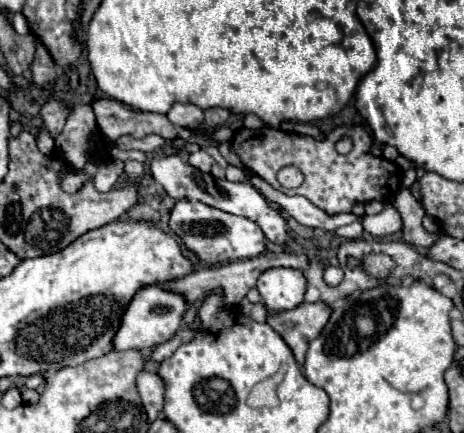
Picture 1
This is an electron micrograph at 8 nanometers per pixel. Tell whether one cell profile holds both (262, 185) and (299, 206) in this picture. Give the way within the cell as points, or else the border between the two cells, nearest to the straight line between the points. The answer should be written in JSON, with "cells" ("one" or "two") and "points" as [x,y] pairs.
{"cells":"one","points":[[298,206]]}

